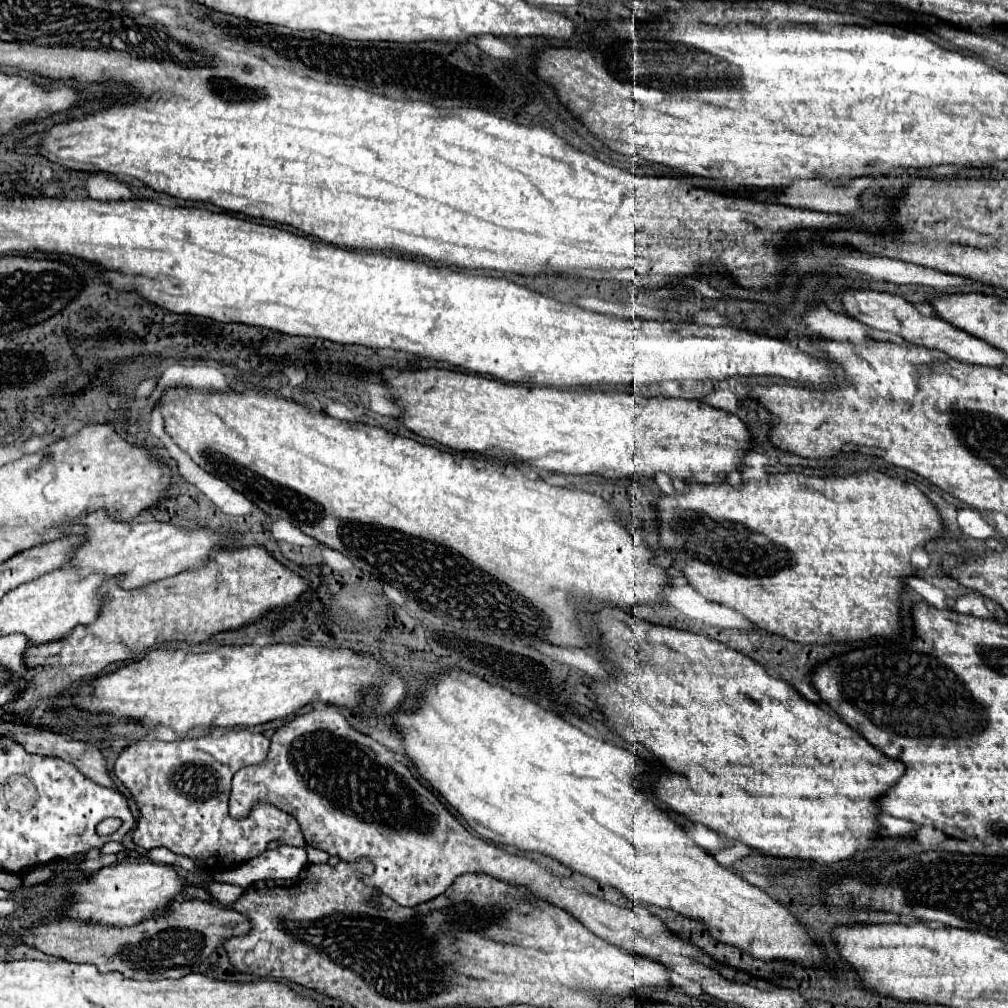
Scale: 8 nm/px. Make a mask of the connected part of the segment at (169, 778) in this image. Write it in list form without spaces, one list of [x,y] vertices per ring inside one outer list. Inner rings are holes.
[[[247,729],[241,731],[241,761],[239,757],[229,757],[229,765],[195,747],[193,739],[187,737],[171,743],[143,739],[129,745],[117,757],[113,771],[117,779],[131,791],[137,809],[141,811],[137,829],[133,831],[133,843],[147,851],[155,847],[167,847],[177,855],[201,859],[199,865],[209,873],[229,871],[259,857],[269,849],[271,841],[303,847],[305,839],[293,815],[287,815],[267,803],[255,807],[247,819],[235,821],[229,817],[231,779],[235,771],[247,765],[263,763],[267,751],[269,739]],[[177,771],[183,771],[183,787],[179,787],[175,781]]]

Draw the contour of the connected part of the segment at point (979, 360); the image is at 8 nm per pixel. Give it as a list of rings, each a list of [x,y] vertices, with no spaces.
[[[845,289],[839,295],[839,303],[843,307],[843,311],[847,315],[851,315],[853,319],[879,329],[879,331],[891,331],[897,333],[899,337],[903,337],[909,343],[915,345],[923,345],[927,349],[939,349],[943,353],[947,353],[953,359],[959,359],[963,363],[973,363],[973,365],[991,365],[991,367],[1001,367],[1007,359],[1007,355],[975,337],[971,337],[965,331],[959,331],[957,327],[951,327],[951,323],[939,319],[939,317],[927,317],[923,315],[917,307],[913,307],[909,301],[905,301],[903,297],[897,295],[889,295],[889,293],[879,293],[879,291],[871,291],[871,289]]]

